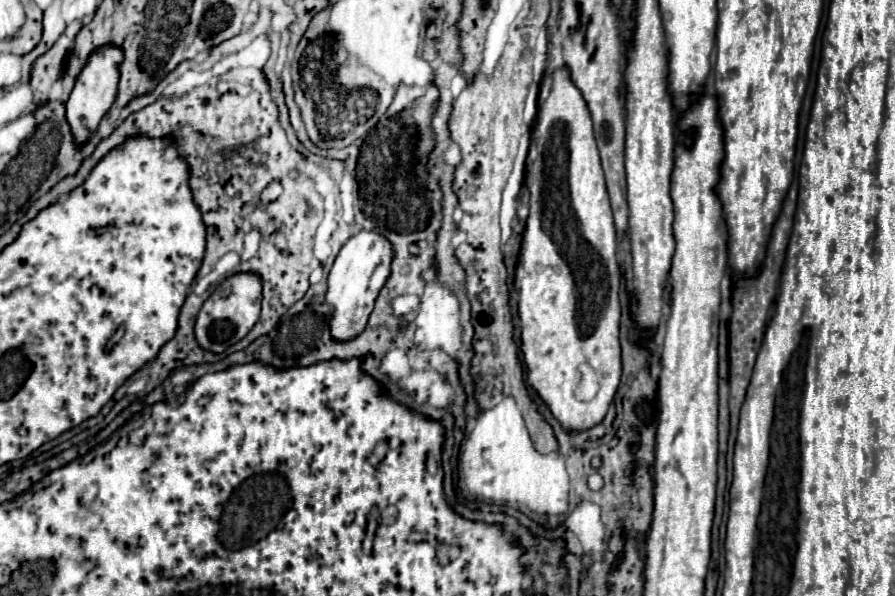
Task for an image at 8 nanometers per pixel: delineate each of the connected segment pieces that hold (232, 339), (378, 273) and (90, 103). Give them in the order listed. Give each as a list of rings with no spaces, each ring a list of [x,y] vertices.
[[[236,273],[224,279],[214,293],[204,301],[198,317],[196,317],[196,341],[200,347],[222,353],[230,345],[238,343],[254,323],[260,319],[260,301],[262,301],[262,277],[258,273]]]
[[[360,231],[352,235],[340,249],[334,267],[328,275],[328,295],[326,301],[334,307],[330,331],[334,339],[346,341],[364,331],[374,303],[390,277],[390,265],[394,261],[394,245],[374,231]]]
[[[112,43],[100,45],[90,57],[86,67],[80,71],[76,85],[70,93],[70,99],[66,103],[66,115],[68,115],[68,123],[72,127],[72,133],[76,135],[78,143],[88,141],[90,131],[94,131],[100,123],[100,119],[108,113],[108,109],[112,107],[112,103],[116,101],[118,95],[118,81],[120,81],[120,65],[124,61],[124,49]]]

